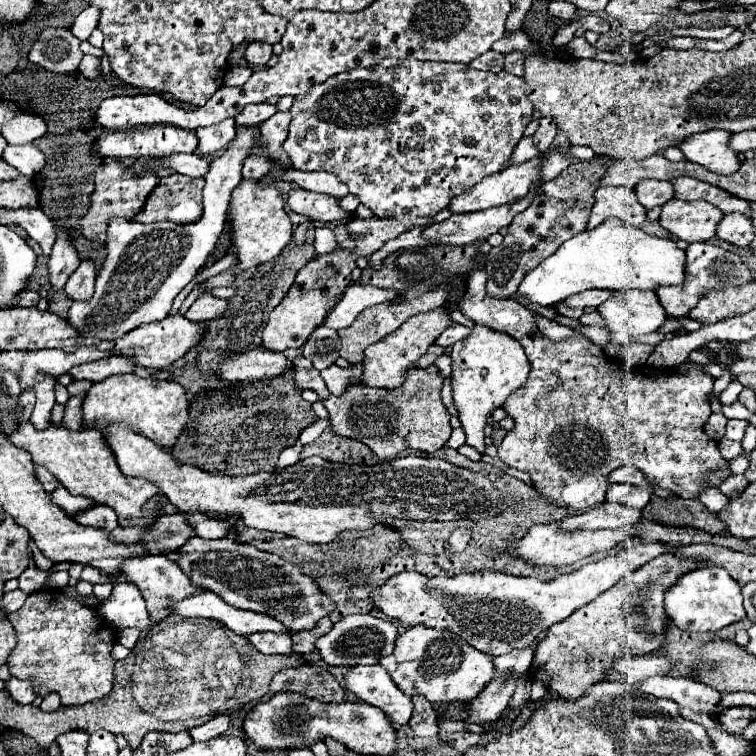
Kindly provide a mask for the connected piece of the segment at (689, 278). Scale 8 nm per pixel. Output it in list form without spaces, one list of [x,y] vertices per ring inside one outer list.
[[[689,244],[687,246],[687,262],[685,262],[685,282],[677,284],[677,286],[661,286],[655,290],[661,306],[665,308],[665,314],[669,318],[681,318],[687,316],[689,310],[697,304],[697,300],[705,294],[705,290],[709,288],[721,288],[727,284],[743,284],[743,282],[751,282],[751,270],[741,262],[741,256],[735,254],[733,250],[725,250],[721,246],[715,244]]]

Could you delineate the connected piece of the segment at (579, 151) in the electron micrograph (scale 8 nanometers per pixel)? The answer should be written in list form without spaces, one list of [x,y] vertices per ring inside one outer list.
[[[569,146],[567,152],[573,158],[577,158],[577,160],[591,160],[591,158],[595,158],[595,152],[591,148],[585,148],[585,146]]]

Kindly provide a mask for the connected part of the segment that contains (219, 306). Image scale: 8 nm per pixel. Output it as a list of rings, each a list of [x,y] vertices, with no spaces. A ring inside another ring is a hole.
[[[205,290],[189,308],[189,320],[191,322],[205,322],[205,320],[215,320],[217,316],[221,316],[225,312],[225,304],[227,300],[221,298],[213,298],[209,294],[209,290]]]

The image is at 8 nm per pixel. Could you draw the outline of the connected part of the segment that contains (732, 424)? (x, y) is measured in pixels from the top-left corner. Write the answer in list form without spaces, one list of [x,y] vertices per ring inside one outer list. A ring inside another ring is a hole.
[[[729,420],[727,422],[727,438],[729,440],[737,440],[737,442],[741,442],[743,440],[743,434],[745,434],[745,426],[747,426],[747,422],[745,420]]]

